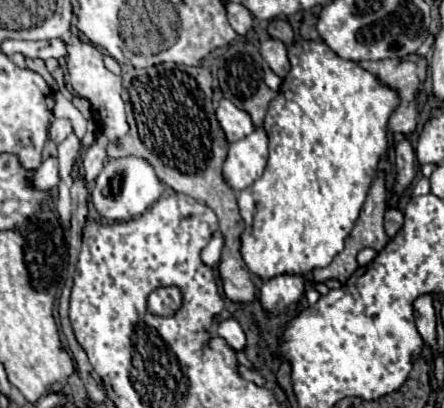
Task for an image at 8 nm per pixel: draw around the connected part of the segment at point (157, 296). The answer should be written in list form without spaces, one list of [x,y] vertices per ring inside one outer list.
[[[159,288],[149,296],[149,310],[153,314],[171,316],[181,306],[181,290],[179,288]]]

